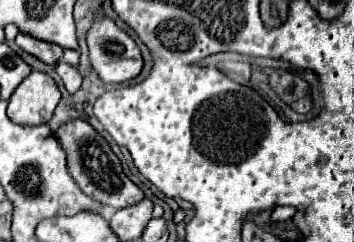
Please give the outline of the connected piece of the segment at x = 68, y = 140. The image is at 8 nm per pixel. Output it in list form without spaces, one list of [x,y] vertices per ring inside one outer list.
[[[72,118],[66,124],[62,124],[54,132],[54,136],[60,142],[62,150],[66,152],[70,176],[74,178],[74,182],[78,184],[78,188],[84,194],[88,194],[102,206],[110,206],[116,210],[132,206],[144,198],[144,192],[122,172],[122,164],[120,164],[118,156],[110,150],[106,138],[102,134],[98,134],[86,120]]]

